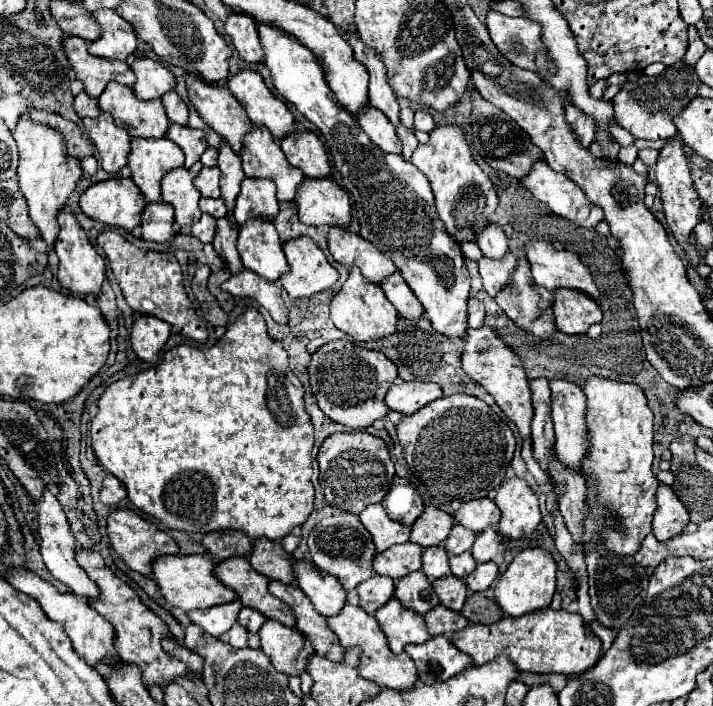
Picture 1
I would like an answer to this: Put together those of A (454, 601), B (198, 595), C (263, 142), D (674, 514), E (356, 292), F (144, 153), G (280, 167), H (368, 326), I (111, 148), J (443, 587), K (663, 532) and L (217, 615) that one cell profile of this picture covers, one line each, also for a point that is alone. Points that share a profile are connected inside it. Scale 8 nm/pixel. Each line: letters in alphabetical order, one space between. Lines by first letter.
A J
B
C G
D K
E H
F
I
L

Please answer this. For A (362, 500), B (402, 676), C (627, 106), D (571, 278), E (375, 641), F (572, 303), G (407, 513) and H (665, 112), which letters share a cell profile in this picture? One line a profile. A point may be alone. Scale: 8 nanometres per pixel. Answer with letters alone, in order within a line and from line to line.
A
B E
C H
D
F
G

